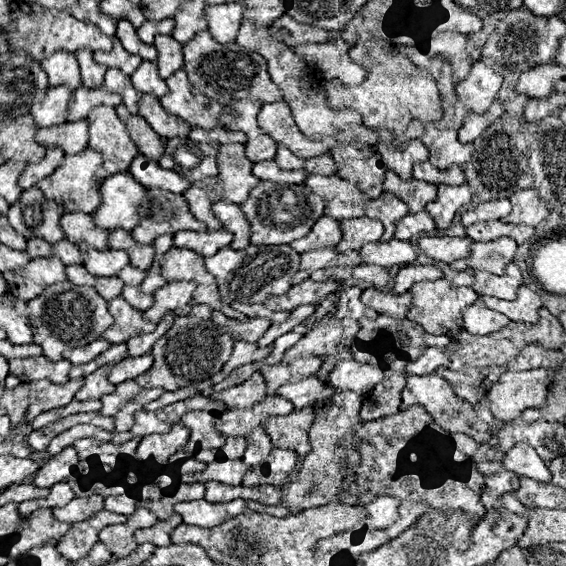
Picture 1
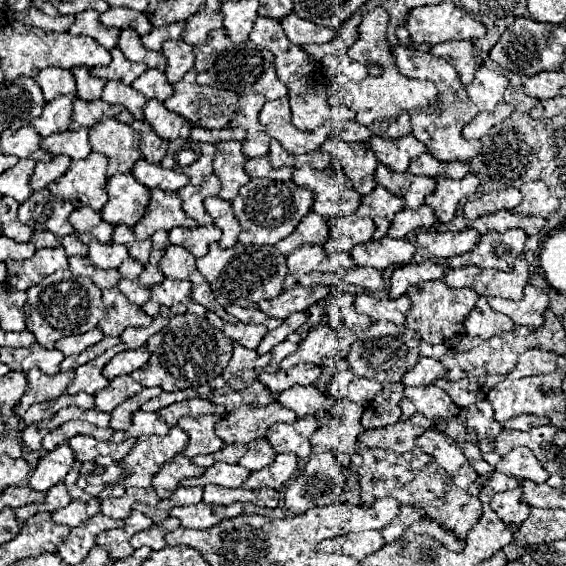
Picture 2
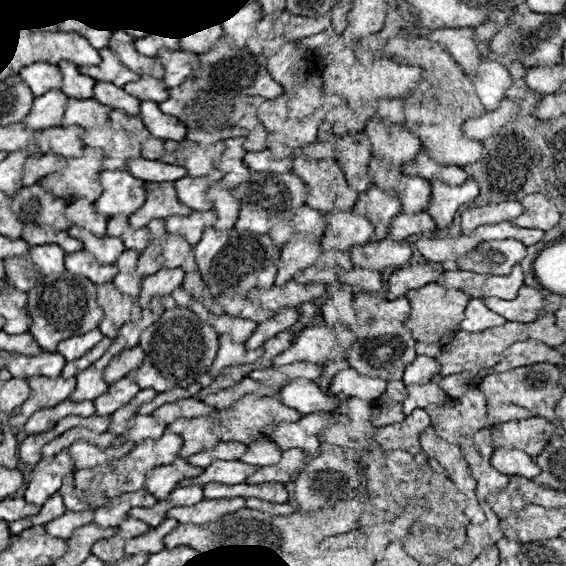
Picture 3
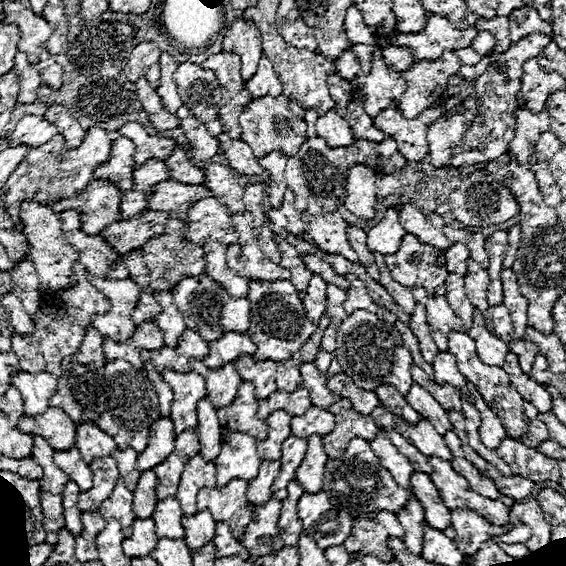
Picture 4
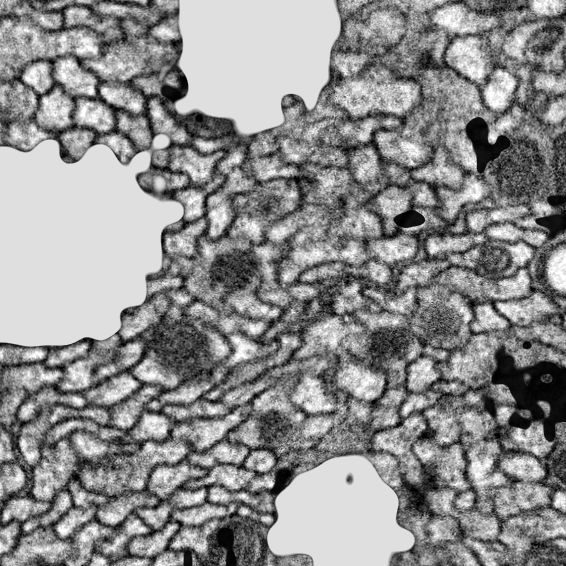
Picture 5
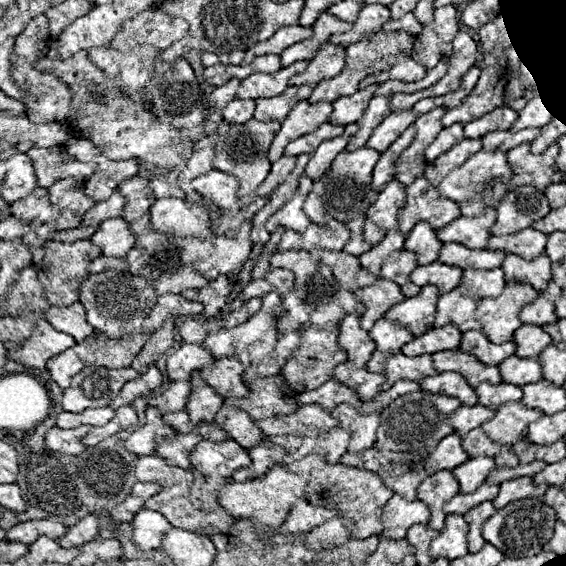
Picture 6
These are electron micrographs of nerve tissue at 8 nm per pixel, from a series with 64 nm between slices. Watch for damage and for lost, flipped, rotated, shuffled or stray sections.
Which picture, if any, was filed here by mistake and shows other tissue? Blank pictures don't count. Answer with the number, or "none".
none

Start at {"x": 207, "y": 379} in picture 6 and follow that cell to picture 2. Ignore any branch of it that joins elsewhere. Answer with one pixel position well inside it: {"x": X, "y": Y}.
{"x": 346, "y": 232}

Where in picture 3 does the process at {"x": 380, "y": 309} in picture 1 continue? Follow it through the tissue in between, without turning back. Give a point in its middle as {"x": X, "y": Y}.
{"x": 397, "y": 310}

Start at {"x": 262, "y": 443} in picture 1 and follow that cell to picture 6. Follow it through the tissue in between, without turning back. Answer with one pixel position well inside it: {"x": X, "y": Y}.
{"x": 236, "y": 110}

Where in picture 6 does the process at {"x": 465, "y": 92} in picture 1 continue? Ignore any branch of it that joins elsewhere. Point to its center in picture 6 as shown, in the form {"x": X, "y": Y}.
{"x": 147, "y": 525}

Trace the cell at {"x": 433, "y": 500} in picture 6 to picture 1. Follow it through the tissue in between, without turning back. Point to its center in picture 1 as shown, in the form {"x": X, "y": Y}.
{"x": 191, "y": 18}

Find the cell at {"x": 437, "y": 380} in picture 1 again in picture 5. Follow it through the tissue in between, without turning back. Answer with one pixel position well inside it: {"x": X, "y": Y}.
{"x": 415, "y": 404}

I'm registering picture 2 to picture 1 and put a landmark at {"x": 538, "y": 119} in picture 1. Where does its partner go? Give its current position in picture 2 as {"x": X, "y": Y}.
{"x": 545, "y": 118}

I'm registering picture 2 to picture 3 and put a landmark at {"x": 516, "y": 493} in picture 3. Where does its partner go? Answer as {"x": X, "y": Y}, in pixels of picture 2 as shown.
{"x": 524, "y": 497}

